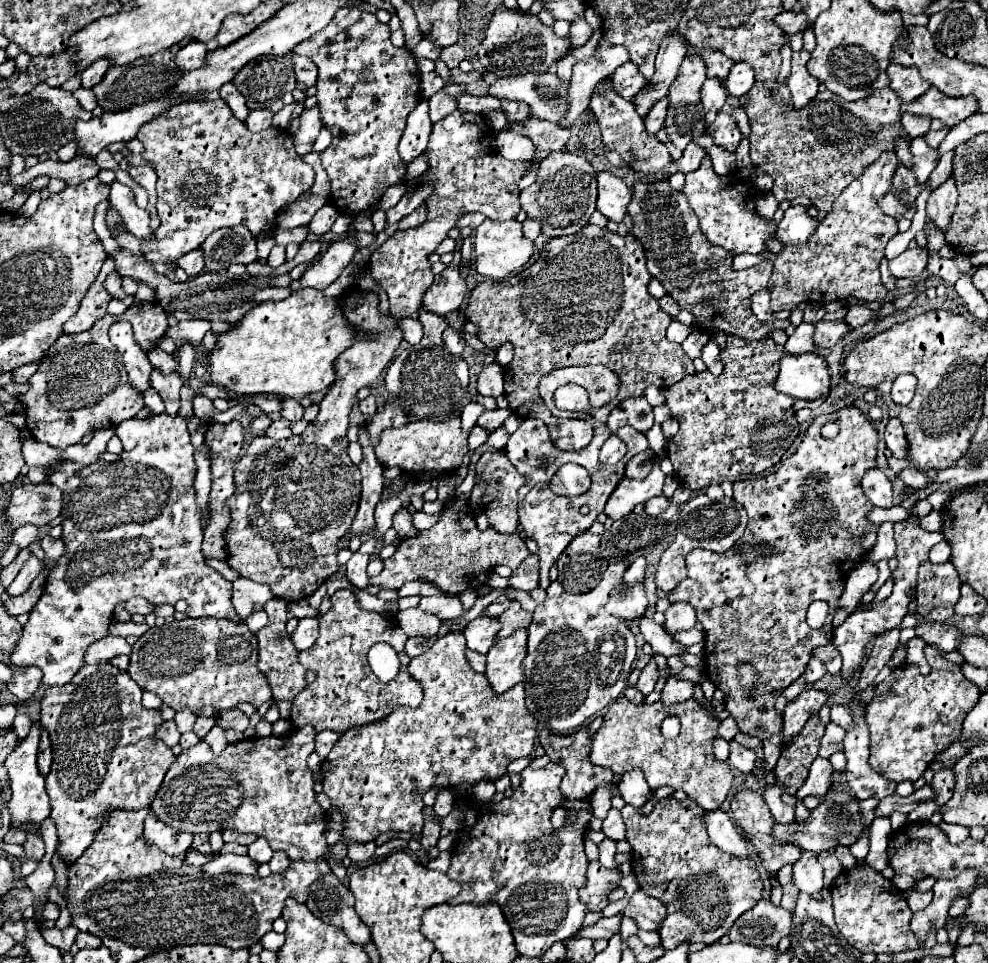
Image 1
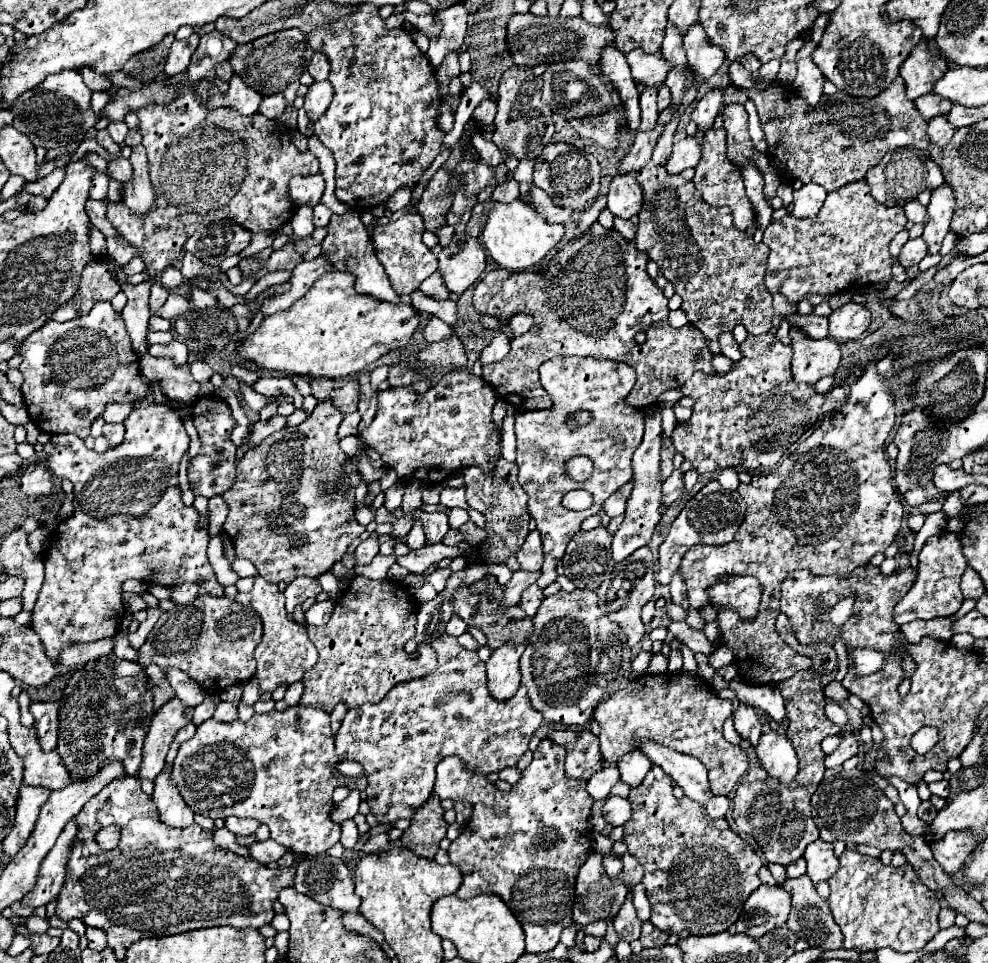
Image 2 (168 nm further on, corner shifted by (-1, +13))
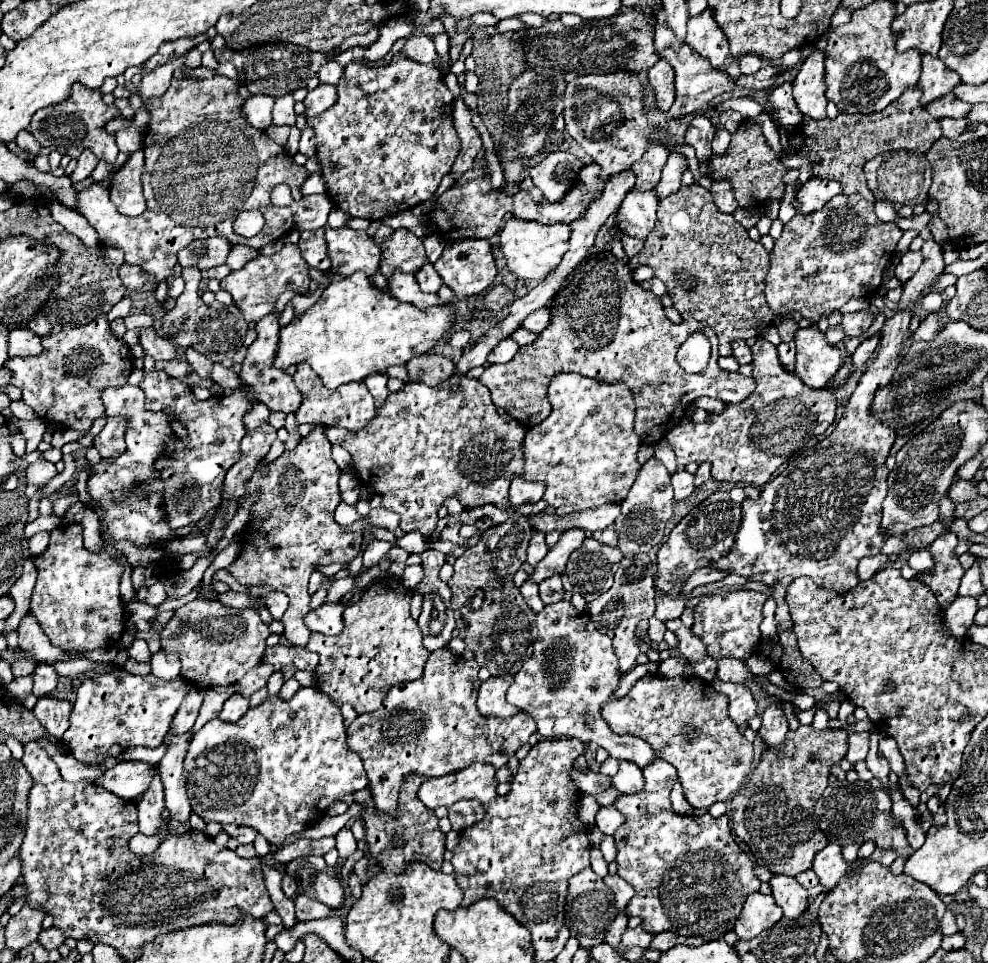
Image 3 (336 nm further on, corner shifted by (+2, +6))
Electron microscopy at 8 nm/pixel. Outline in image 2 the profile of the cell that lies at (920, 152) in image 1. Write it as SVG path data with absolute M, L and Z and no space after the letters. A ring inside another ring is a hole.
M935 116L933 120L929 120L927 136L929 136L931 144L941 146L941 148L943 148L943 146L947 146L947 144L949 144L949 140L951 140L951 136L953 136L953 132L955 132L955 128L947 124L945 116Z

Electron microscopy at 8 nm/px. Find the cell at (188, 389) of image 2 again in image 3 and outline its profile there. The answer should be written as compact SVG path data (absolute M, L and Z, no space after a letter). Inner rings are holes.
M180 359L156 361L156 369L166 371L170 377L176 377L176 379L188 379L194 373L194 369L186 361L180 361Z

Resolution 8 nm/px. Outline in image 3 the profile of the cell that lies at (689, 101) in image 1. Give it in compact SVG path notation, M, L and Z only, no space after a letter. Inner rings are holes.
M710 7L700 15L690 17L686 43L694 47L696 53L710 59L712 67L724 67L728 63L730 51L728 51L726 35L714 23L714 13L710 11Z

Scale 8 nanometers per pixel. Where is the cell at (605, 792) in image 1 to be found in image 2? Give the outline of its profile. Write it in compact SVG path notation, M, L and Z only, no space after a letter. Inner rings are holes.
M605 766L601 772L597 772L595 776L591 776L587 780L587 792L591 794L591 798L601 800L601 798L609 798L611 788L619 782L619 770L617 766Z

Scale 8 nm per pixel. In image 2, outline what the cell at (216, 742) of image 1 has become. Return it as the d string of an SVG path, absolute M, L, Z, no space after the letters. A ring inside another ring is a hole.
M221 702L213 714L215 720L219 722L225 722L225 724L231 724L237 720L237 706L233 702Z

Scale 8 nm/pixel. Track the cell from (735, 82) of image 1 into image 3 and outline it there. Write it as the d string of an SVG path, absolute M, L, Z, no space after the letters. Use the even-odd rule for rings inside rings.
M746 55L740 59L740 71L744 75L754 75L758 73L758 69L762 67L762 57L756 57L756 55Z

